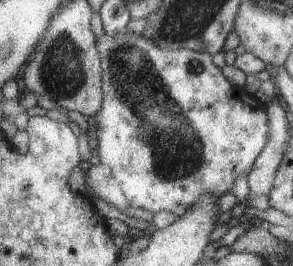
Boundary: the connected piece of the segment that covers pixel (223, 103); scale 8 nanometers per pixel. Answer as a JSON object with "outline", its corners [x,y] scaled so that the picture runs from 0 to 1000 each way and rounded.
{"outline":[[[433,113],[389,132],[345,132],[334,143],[334,184],[348,218],[352,383],[348,402],[328,429],[334,481],[321,504],[334,511],[338,538],[324,564],[324,602],[379,635],[382,658],[413,699],[447,778],[488,786],[519,808],[549,797],[549,789],[580,789],[618,812],[645,778],[659,778],[693,733],[744,744],[771,733],[775,722],[788,726],[802,677],[816,662],[843,662],[857,647],[898,553],[918,534],[922,455],[908,432],[908,387],[891,383],[870,353],[843,346],[833,327],[788,316],[754,271],[754,256],[730,237],[727,211],[713,199],[638,184],[573,192],[543,180],[515,147],[488,132],[440,124]]]}

